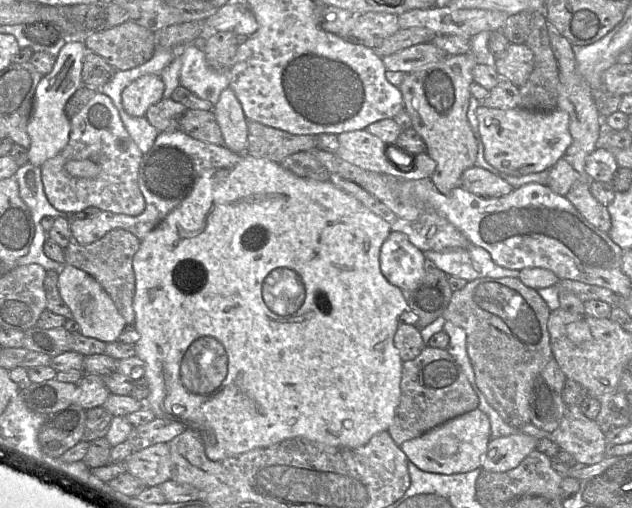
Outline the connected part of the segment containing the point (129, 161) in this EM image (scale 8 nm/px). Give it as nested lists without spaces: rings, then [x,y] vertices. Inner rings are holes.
[[[97,92],[70,118],[70,123],[69,142],[65,149],[40,167],[50,204],[65,214],[75,214],[88,207],[129,216],[141,214],[146,204],[139,189],[138,174],[144,154],[126,130],[112,100],[106,94]],[[70,160],[91,160],[99,165],[100,174],[95,178],[74,177],[65,169]]]

